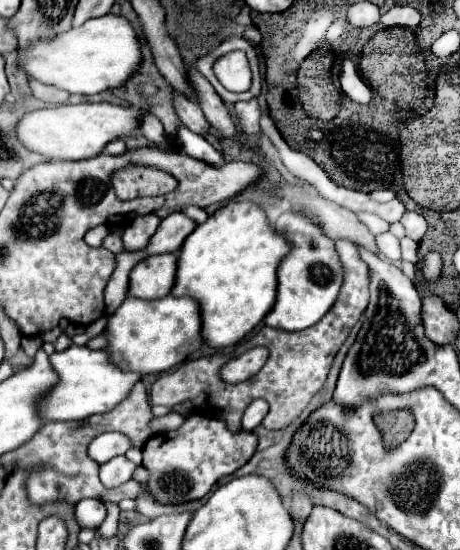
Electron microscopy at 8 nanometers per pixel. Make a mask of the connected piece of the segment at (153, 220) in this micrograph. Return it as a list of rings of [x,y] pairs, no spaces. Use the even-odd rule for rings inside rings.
[[[149,213],[149,215],[143,215],[143,217],[137,217],[125,231],[123,231],[123,245],[129,249],[129,251],[139,251],[147,245],[149,237],[155,233],[159,225],[159,217],[155,213]]]

